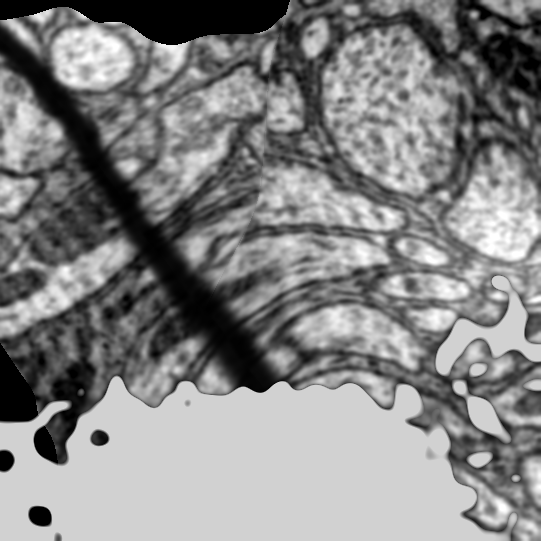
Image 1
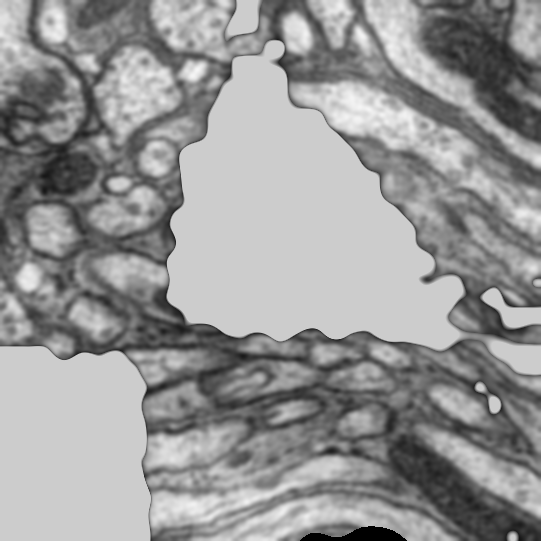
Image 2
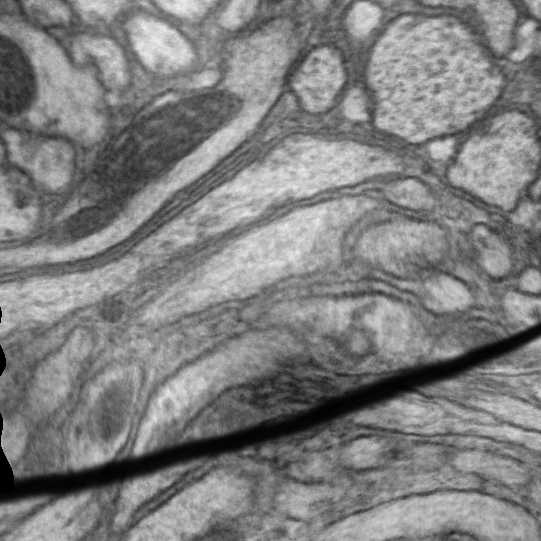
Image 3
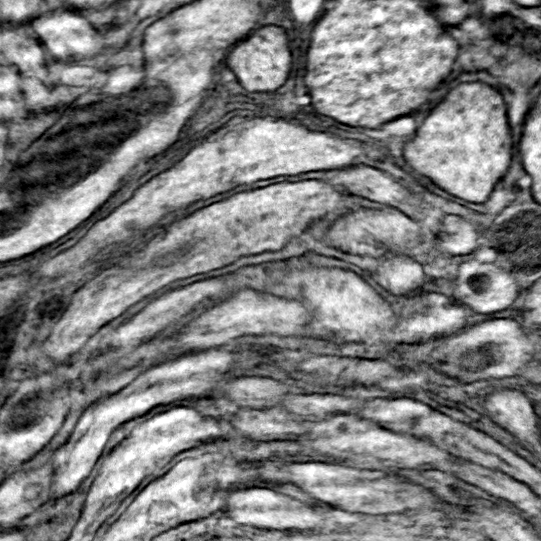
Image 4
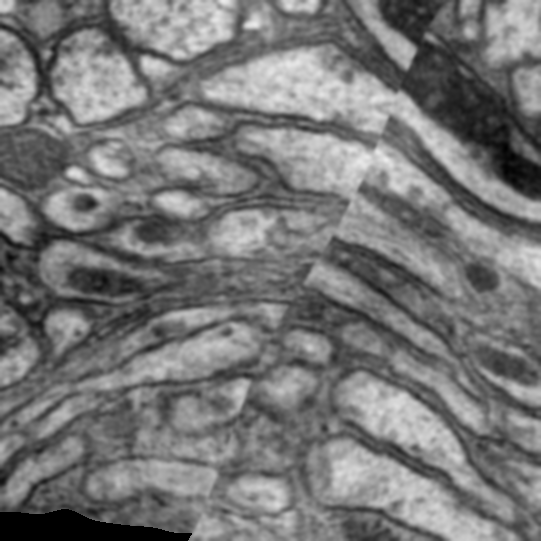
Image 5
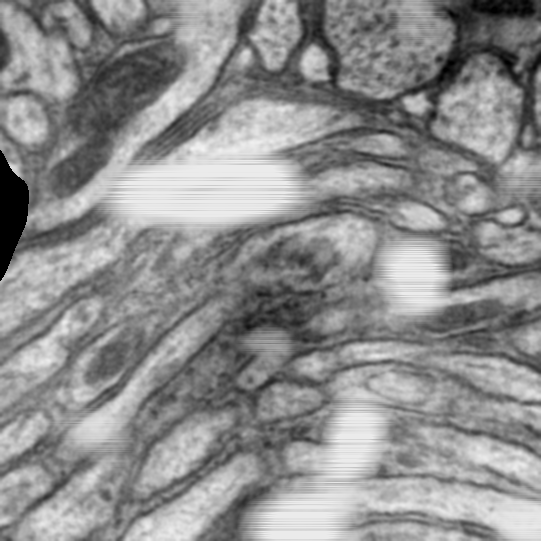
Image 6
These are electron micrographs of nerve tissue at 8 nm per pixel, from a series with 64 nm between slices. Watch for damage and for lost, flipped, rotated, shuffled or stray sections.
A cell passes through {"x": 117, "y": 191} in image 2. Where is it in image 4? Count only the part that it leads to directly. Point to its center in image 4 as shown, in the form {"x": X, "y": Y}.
{"x": 486, "y": 254}

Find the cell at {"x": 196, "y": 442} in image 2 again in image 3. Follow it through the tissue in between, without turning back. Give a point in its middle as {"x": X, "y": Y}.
{"x": 506, "y": 469}

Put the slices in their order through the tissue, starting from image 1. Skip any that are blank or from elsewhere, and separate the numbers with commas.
1, 4, 5, 3, 6, 2

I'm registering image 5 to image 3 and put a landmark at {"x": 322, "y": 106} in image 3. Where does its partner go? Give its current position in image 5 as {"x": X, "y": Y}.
{"x": 295, "y": 12}

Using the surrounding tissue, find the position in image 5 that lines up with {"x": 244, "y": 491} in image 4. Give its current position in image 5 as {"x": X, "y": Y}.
{"x": 270, "y": 478}

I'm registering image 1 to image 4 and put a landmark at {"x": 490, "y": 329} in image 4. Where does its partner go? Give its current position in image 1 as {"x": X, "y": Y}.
{"x": 537, "y": 373}

